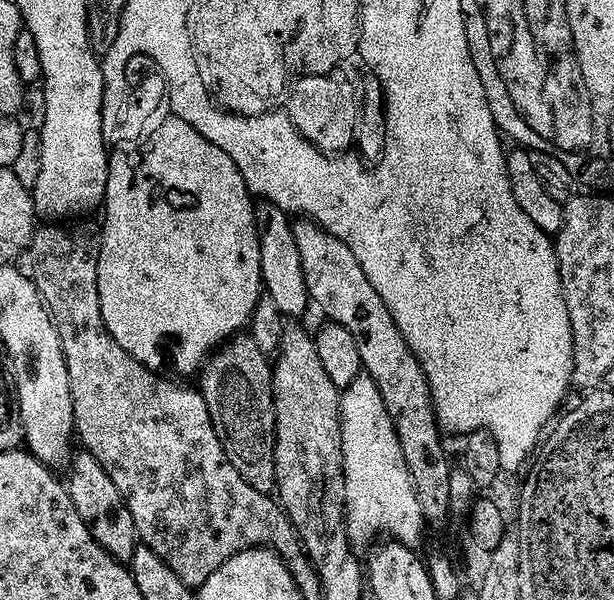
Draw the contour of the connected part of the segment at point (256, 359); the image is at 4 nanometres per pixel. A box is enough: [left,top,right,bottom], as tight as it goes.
[199,333,277,495]

